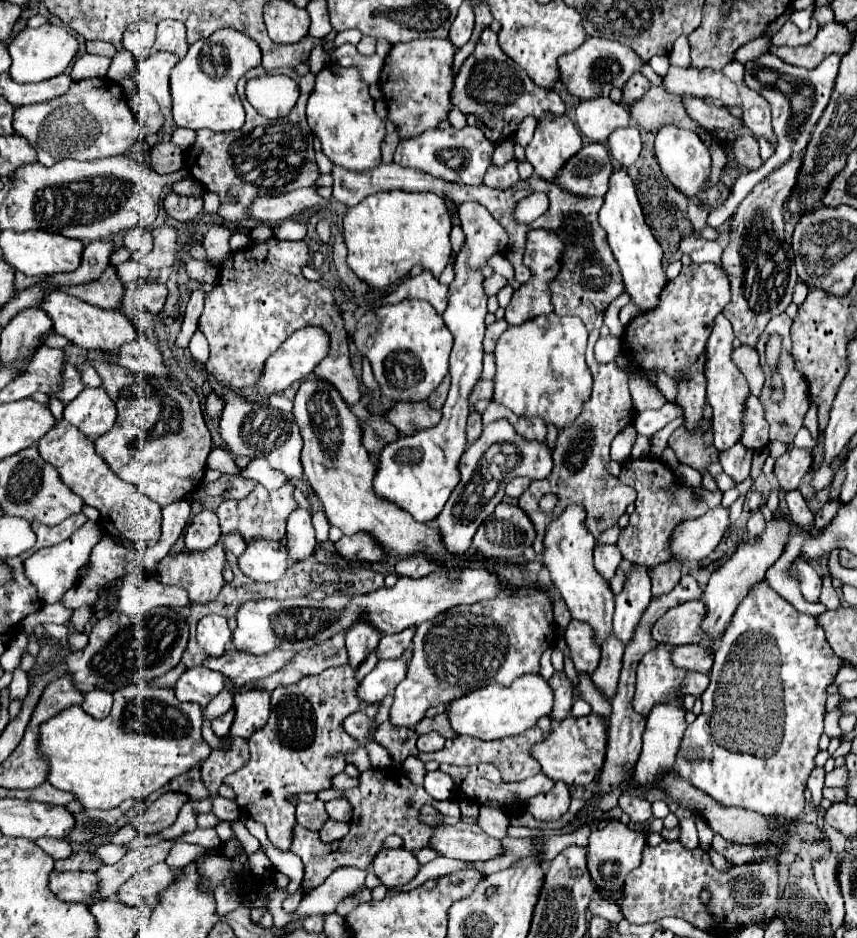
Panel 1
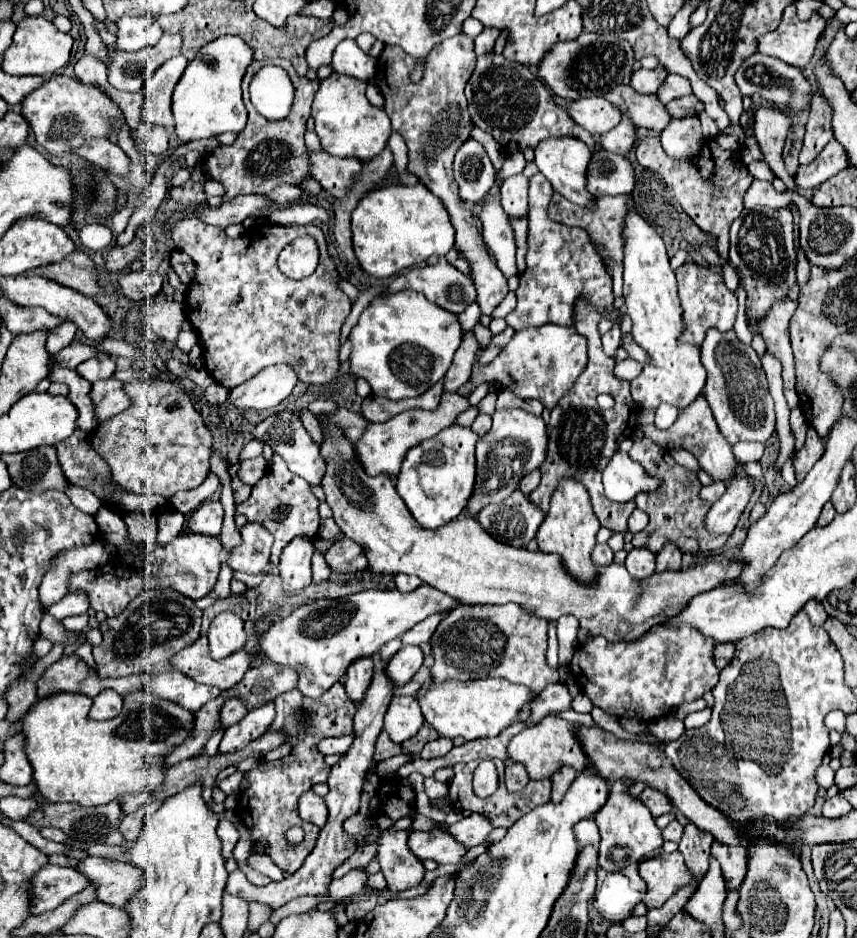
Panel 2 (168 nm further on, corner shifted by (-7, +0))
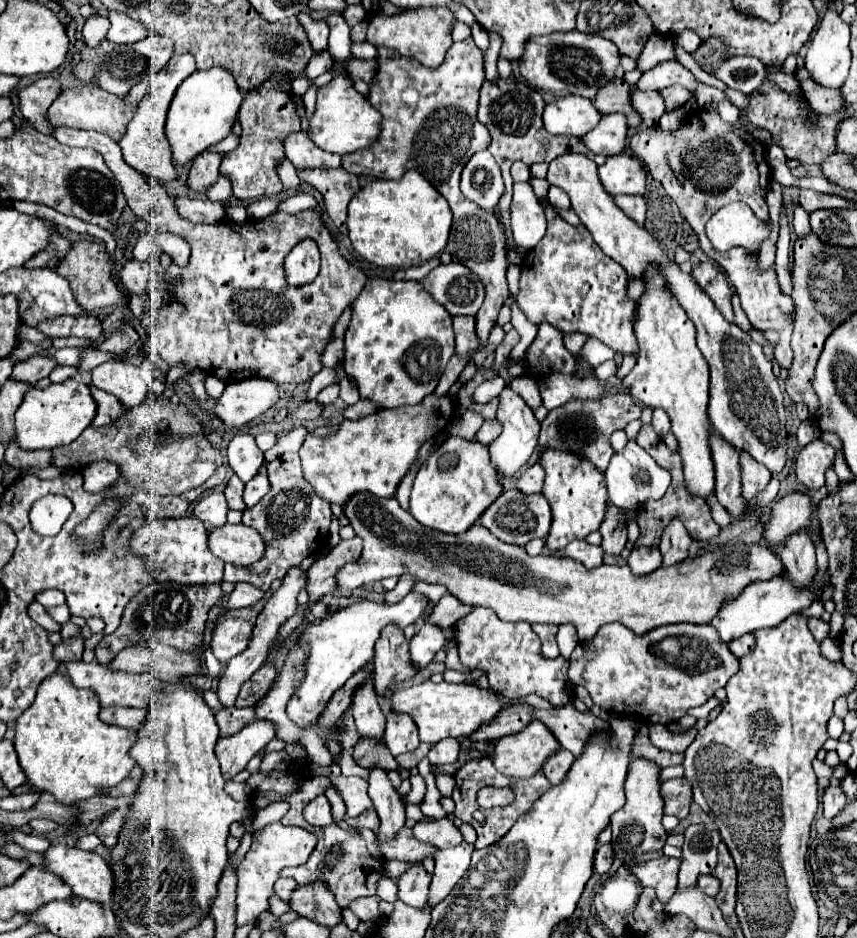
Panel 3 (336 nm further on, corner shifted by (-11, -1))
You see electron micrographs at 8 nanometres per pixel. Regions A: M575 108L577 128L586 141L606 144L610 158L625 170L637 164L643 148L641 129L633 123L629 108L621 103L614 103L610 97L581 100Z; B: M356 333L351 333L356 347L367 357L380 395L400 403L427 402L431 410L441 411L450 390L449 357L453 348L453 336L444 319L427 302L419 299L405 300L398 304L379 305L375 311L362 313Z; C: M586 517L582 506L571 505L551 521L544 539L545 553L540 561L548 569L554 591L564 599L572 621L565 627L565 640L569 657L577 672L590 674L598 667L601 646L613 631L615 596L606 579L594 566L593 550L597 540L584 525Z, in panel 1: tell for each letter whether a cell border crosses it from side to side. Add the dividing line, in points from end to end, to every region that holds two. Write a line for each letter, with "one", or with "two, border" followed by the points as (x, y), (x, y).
A: two, border (632, 123), (615, 129), (609, 135), (606, 143)
B: two, border (448, 376), (436, 388), (425, 400)
C: two, border (572, 620), (585, 622), (592, 631), (592, 638), (600, 646)

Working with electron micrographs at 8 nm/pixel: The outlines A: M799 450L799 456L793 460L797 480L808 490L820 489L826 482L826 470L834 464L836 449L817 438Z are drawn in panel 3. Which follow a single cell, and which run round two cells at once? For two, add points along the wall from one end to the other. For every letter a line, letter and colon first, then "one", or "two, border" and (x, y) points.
A: one

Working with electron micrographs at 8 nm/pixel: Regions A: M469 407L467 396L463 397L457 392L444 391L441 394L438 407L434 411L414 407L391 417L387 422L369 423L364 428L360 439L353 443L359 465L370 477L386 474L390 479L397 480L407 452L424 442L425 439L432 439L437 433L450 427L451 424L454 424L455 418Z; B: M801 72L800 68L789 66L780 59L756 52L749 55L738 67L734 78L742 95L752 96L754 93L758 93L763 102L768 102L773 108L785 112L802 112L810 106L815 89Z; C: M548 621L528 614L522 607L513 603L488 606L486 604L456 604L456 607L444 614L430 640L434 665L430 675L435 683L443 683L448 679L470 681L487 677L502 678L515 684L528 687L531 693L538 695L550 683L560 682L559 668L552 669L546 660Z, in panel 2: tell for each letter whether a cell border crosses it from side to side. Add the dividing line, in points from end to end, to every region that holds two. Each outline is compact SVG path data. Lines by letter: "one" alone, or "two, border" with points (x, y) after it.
A: one
B: one
C: one

